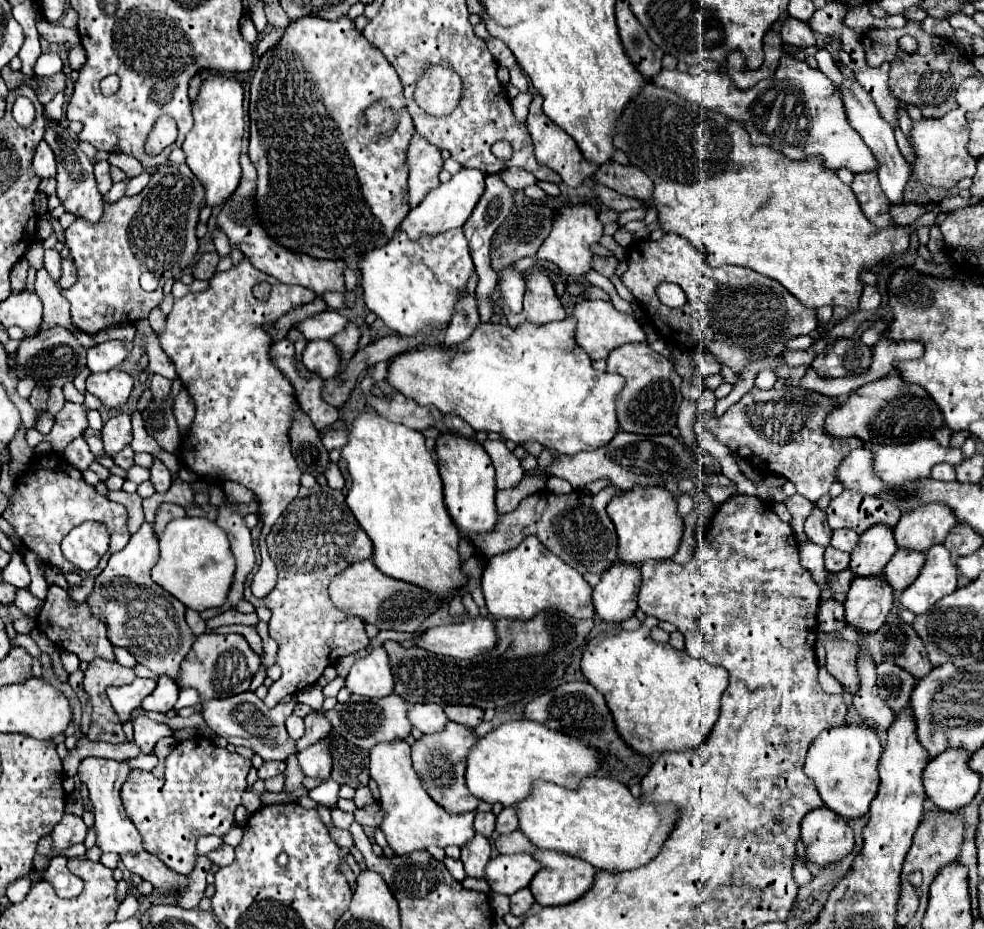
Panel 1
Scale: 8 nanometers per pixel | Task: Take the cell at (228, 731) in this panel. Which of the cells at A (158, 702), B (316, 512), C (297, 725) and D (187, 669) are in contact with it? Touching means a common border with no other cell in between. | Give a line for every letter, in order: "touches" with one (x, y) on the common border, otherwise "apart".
A: touches (177, 699)
B: touches (278, 704)
C: touches (287, 729)
D: touches (214, 698)

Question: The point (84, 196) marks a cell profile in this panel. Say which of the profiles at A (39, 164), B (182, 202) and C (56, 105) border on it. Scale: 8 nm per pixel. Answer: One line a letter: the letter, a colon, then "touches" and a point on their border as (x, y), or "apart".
A: touches (53, 154)
B: touches (93, 223)
C: touches (56, 121)

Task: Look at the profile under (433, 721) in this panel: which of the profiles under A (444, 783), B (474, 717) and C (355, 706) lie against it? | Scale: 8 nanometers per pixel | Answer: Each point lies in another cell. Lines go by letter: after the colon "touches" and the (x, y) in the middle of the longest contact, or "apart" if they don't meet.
A: touches (436, 732)
B: touches (445, 714)
C: touches (407, 716)

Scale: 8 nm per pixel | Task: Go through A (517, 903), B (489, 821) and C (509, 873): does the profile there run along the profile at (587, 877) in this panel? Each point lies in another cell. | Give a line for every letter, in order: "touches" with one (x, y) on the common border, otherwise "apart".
A: touches (531, 893)
B: apart
C: touches (537, 871)

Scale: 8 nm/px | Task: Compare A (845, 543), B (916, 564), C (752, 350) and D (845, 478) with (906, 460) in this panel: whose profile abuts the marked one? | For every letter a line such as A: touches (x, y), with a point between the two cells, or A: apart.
A: apart
B: apart
C: apart
D: touches (874, 468)

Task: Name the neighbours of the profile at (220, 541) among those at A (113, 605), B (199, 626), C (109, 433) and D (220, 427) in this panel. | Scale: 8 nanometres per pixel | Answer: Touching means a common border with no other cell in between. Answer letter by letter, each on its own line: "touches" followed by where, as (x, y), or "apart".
A: touches (159, 584)
B: touches (193, 609)
C: apart
D: apart

